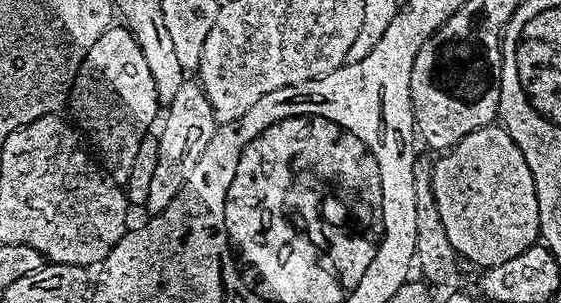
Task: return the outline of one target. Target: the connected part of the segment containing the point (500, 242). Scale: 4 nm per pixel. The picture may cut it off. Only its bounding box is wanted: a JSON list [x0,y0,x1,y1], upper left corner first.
[431,125,540,269]

